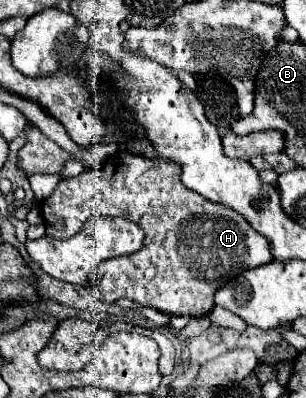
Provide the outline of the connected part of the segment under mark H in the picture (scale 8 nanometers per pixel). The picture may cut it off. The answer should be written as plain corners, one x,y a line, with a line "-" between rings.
121,152
115,154
113,158
107,158
101,170
89,168
75,178
61,180
53,190
53,194
39,204
39,210
47,226
47,236
53,238
71,238
73,234
77,234
77,230
85,226
89,218
95,216
123,216
131,222
137,222
145,230
143,250
131,256
105,260
99,264
99,268
93,270
91,284
95,284
101,300
115,302
119,298
127,298
141,306
165,312
169,316
187,314
201,318
207,316
215,306
213,296
221,286
225,286
229,280
237,278
241,272
249,268
273,262
269,242
265,240
265,236
257,234
249,226
249,222
233,208
215,204
187,190
181,184
179,174
181,170
177,170
177,166
173,166
171,162

